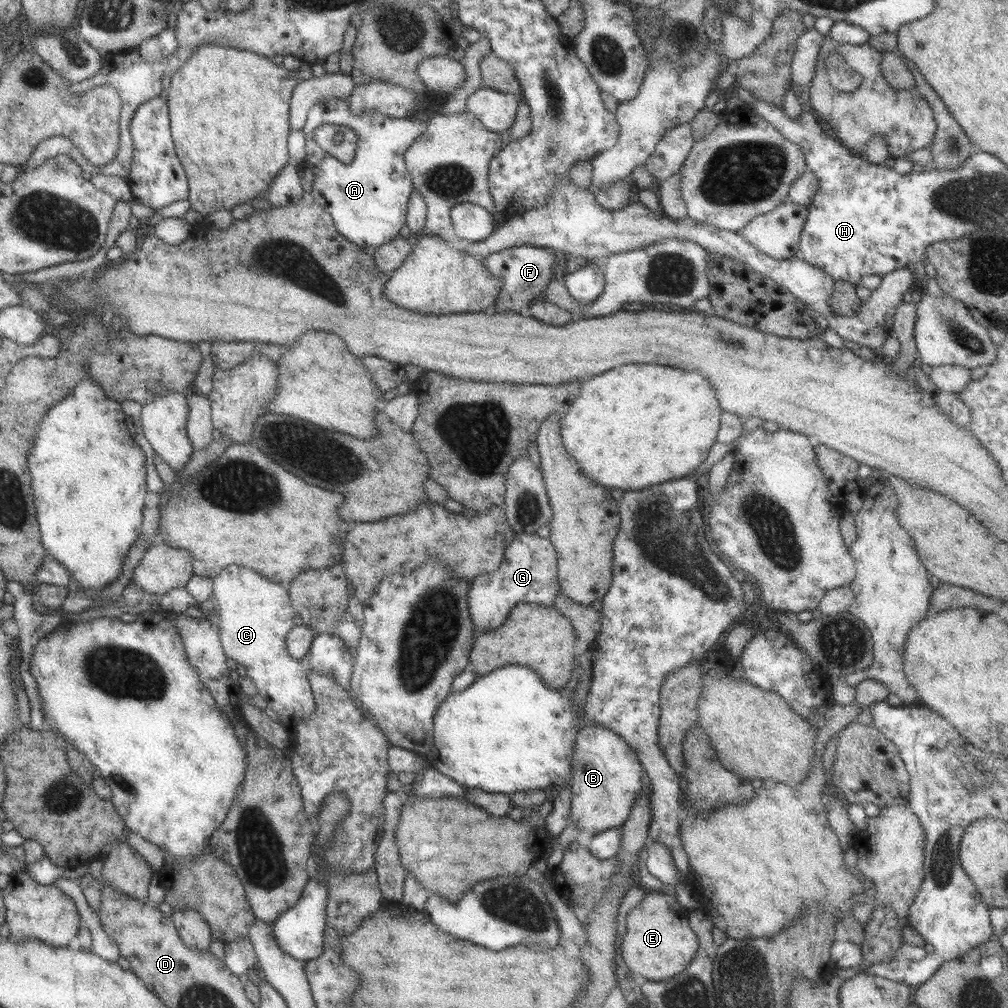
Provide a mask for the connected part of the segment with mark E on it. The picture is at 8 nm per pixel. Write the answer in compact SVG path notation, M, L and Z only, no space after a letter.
M651 890L649 894L645 894L641 902L631 908L631 911L626 915L626 932L622 935L623 942L621 942L621 956L627 964L627 968L647 980L668 979L672 976L678 975L693 958L695 951L698 950L698 939L696 934L688 925L688 917L683 912L684 906L681 906L676 897L658 890Z

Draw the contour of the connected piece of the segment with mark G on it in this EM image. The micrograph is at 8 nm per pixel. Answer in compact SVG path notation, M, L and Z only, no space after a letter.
M515 533L513 540L505 549L503 560L497 570L483 572L470 581L467 593L468 615L475 632L495 630L505 622L508 612L518 603L530 603L537 606L554 606L555 595L559 592L557 578L557 555L554 546L548 538L541 538L535 533Z

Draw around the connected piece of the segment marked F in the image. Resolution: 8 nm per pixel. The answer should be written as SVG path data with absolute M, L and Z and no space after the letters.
M533 245L507 247L481 258L483 268L501 281L500 291L495 297L491 309L494 312L523 313L532 298L545 290L553 279L555 251Z

